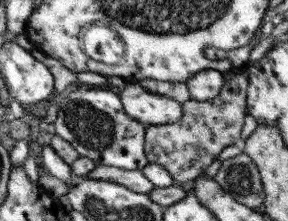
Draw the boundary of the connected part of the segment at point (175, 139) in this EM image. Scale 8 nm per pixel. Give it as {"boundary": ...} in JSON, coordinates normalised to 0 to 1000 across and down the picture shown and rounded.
{"boundary":[[[819,335],[778,371],[743,443],[715,457],[663,443],[628,466],[632,520],[611,552],[507,570],[497,688],[510,733],[556,747],[615,833],[656,842],[778,670],[826,652],[840,543],[858,516],[854,412],[858,357]]]}

